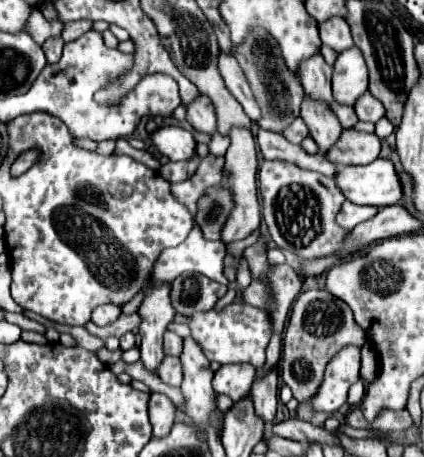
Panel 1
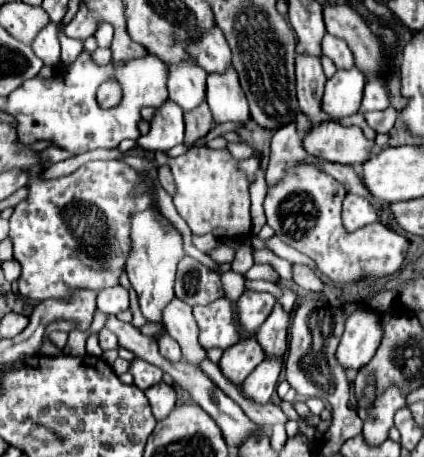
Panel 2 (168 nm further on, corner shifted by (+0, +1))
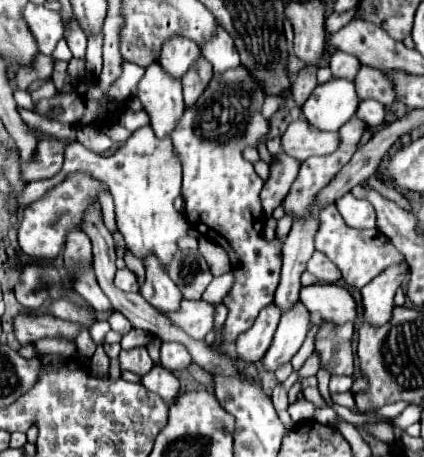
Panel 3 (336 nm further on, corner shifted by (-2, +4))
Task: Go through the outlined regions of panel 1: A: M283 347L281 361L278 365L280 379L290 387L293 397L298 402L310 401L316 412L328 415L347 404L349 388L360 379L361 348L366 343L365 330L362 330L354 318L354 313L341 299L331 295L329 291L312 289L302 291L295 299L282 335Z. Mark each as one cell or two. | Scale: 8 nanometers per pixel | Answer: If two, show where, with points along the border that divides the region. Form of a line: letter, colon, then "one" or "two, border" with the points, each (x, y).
A: two, border (360, 348), (357, 345), (345, 345), (328, 361), (324, 368), (322, 382), (310, 400)

